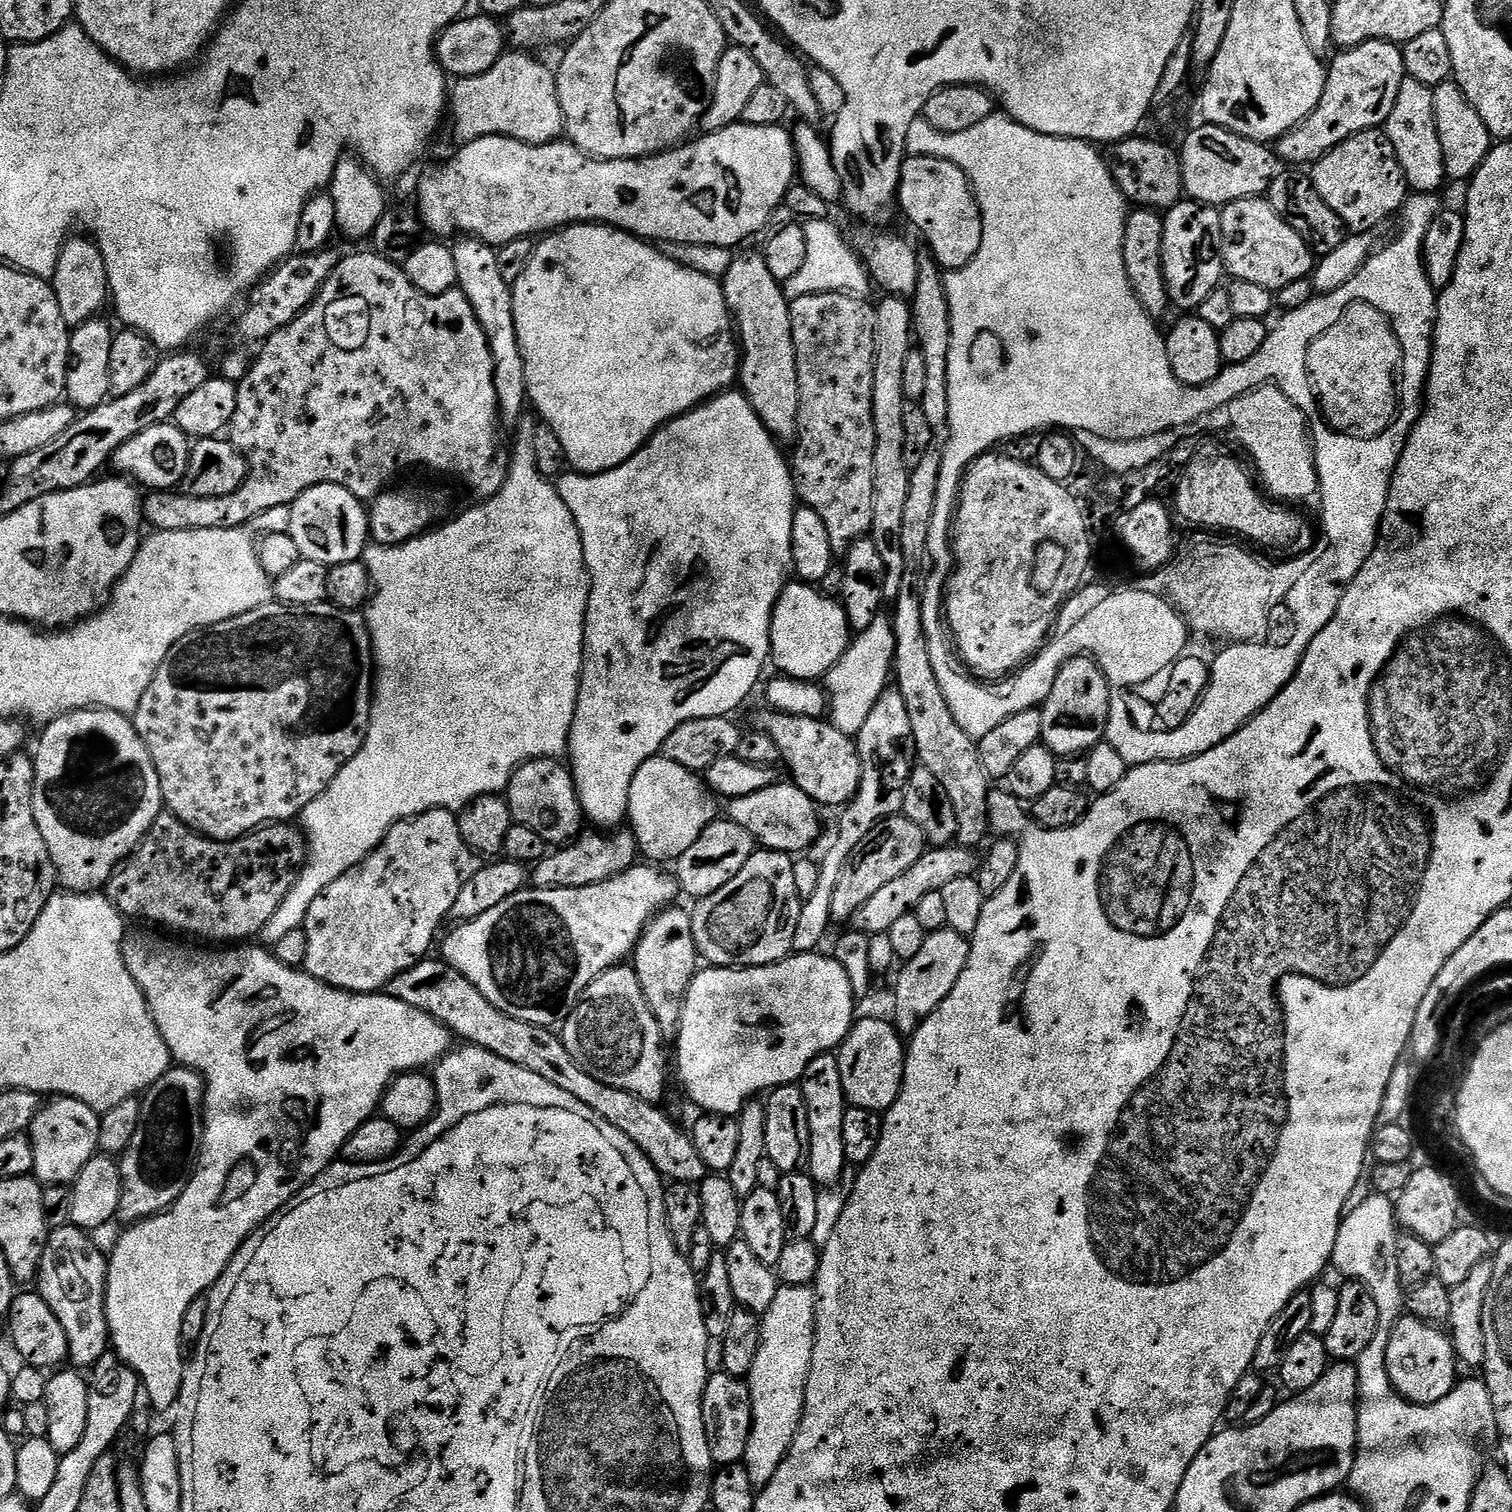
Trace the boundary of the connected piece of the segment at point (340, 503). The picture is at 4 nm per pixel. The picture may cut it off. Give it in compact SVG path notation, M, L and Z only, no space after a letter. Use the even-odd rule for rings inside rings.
M319 484L306 490L291 504L292 536L303 559L334 565L363 557L370 544L370 516L365 505L350 490L337 484Z

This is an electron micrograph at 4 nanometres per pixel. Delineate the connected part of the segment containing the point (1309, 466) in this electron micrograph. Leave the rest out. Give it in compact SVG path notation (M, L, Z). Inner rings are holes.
M1273 384L1270 389L1263 389L1263 392L1259 392L1252 396L1249 396L1247 392L1244 392L1243 395L1237 398L1236 401L1232 401L1228 404L1226 407L1226 415L1228 414L1228 420L1230 423L1232 423L1232 432L1238 439L1240 439L1241 446L1244 447L1254 459L1256 459L1256 468L1258 471L1260 471L1260 476L1262 479L1264 479L1265 486L1268 487L1266 492L1269 497L1275 498L1280 502L1287 502L1286 500L1308 500L1311 498L1311 496L1313 499L1313 497L1315 497L1320 490L1320 475L1316 473L1316 454L1310 453L1308 439L1305 439L1305 433L1310 428L1308 418L1305 416L1304 411L1299 409L1293 400L1289 398L1282 389L1279 388L1278 391L1274 392L1273 389L1275 386L1276 385Z

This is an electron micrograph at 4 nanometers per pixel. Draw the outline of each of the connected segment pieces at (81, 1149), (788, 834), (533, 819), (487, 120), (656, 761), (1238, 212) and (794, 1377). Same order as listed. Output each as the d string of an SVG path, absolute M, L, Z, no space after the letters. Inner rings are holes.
M73 1096L52 1098L41 1107L30 1129L34 1146L32 1172L45 1186L68 1186L100 1147L100 1116L86 1102Z
M777 782L766 790L745 794L742 798L727 801L727 819L738 822L742 830L750 830L761 849L770 852L804 854L820 836L820 812L816 801L811 800L801 788L791 782Z
M559 759L531 760L517 770L506 789L506 799L515 819L537 831L550 846L571 843L581 833L581 823L586 820L569 765L560 763L564 762Z
M526 52L505 53L484 74L459 79L453 94L456 134L461 143L490 136L508 136L527 144L549 144L565 133L555 71Z
M657 754L648 760L646 765L646 776L648 772L648 786L635 784L631 788L630 802L628 803L628 822L632 831L636 835L636 843L641 855L650 859L654 864L663 864L662 862L673 863L680 859L682 854L694 846L698 838L705 832L706 826L715 821L720 812L718 812L717 797L709 792L703 779L686 767L674 762L668 756Z
M1253 198L1250 200L1239 200L1238 202L1230 202L1223 205L1220 213L1220 221L1222 222L1222 246L1224 247L1224 267L1227 275L1232 280L1241 280L1242 282L1254 282L1254 286L1262 286L1263 288L1271 288L1273 290L1279 290L1290 286L1290 282L1298 282L1305 278L1311 277L1314 271L1314 253L1311 248L1308 247L1308 243L1297 234L1293 228L1277 212L1272 209L1271 203L1264 198Z
M781 1287L768 1312L763 1313L760 1325L760 1349L754 1366L746 1377L752 1395L752 1433L742 1464L748 1469L749 1480L757 1489L765 1488L774 1478L778 1466L792 1448L796 1431L804 1417L804 1399L808 1389L808 1375L816 1350L816 1305L818 1296L811 1287Z

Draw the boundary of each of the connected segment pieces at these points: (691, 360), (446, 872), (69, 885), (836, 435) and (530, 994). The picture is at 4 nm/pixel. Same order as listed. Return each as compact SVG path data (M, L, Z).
M571 224L568 228L545 235L537 243L522 278L518 278L518 282L512 285L512 301L518 346L526 362L526 382L531 407L536 407L539 419L543 423L545 420L552 427L557 440L555 443L563 459L567 463L569 460L572 463L569 465L575 471L583 472L586 476L622 466L634 454L638 454L638 450L643 448L664 424L677 420L684 412L699 407L709 398L729 391L737 383L742 352L738 347L738 336L734 331L728 299L724 297L723 283L715 276L700 274L698 270L674 262L659 247L640 239L639 236L632 236L621 228L612 228L608 224Z
M435 808L429 812L423 812L420 816L412 816L409 820L400 820L384 835L383 842L362 863L357 864L355 868L352 868L346 874L342 874L342 878L330 882L330 886L326 886L326 890L322 890L322 894L318 894L318 898L314 898L314 902L310 902L310 910L306 914L303 926L304 933L308 936L306 962L302 965L303 971L330 986L340 988L344 992L376 994L387 989L388 983L394 977L410 970L419 960L425 959L431 953L428 951L432 948L432 939L435 938L440 923L451 917L452 907L458 898L458 894L462 894L466 882L470 882L472 875L481 867L482 864L477 853L473 852L472 848L464 841L464 835L460 832L460 821L453 809Z
M83 708L80 712L68 712L53 720L43 729L40 745L36 748L34 763L36 766L36 793L32 796L35 818L42 830L42 838L48 844L48 853L55 868L58 884L61 889L77 894L96 894L116 875L118 869L140 847L145 836L151 831L156 819L165 811L164 795L160 785L160 775L154 764L154 758L146 746L146 742L138 734L135 723L125 713L115 712L109 708Z
M815 292L791 301L790 318L792 319L792 333L796 343L796 357L798 358L798 382L802 394L802 427L798 437L800 457L794 460L794 479L796 494L802 501L803 507L813 508L826 522L826 530L830 534L833 553L844 554L858 540L863 540L871 533L874 520L874 504L876 502L876 426L874 424L874 376L876 370L876 310L864 298L847 292Z
M633 866L628 868L622 874L618 874L614 878L610 878L601 884L594 886L586 886L585 888L534 888L525 887L524 891L514 894L510 898L506 898L506 902L502 902L498 906L494 906L494 910L486 910L486 914L482 914L478 918L461 923L456 929L449 934L444 940L443 959L452 968L457 968L469 982L478 989L495 1008L502 1010L506 1014L510 1014L510 1018L518 1018L522 1022L530 1022L537 1024L543 1028L552 1028L568 1019L572 1015L572 1011L576 1009L584 991L602 975L608 968L617 967L621 962L633 955L636 945L639 944L641 936L648 927L650 921L661 910L667 909L669 906L677 903L676 895L681 895L682 889L675 877L668 876L656 866L646 866L648 868L640 868L641 866Z

